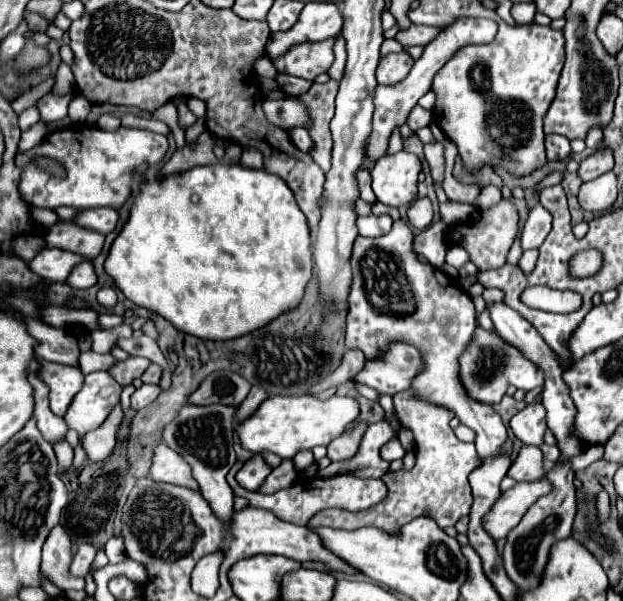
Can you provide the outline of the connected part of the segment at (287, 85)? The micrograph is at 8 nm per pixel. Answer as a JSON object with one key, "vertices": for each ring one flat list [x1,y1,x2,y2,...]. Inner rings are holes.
{"vertices":[[282,72,276,74,276,82,288,96,300,96,302,92,306,92,310,88,308,80,302,80,302,78,296,78,290,74,282,74]]}

